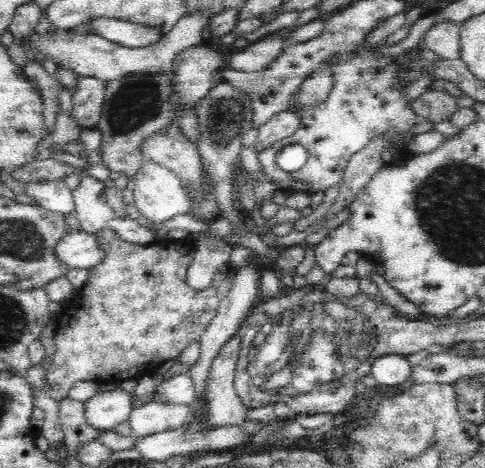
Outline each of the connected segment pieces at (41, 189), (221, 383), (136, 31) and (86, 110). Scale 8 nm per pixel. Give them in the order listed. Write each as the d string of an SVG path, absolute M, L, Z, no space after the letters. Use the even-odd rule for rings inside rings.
M66 176L58 180L44 182L24 182L25 191L28 196L40 207L52 212L60 212L64 217L75 210L73 190L68 189L65 182Z
M232 336L226 340L212 362L204 396L206 428L210 430L246 424L244 416L248 408L242 404L234 386L240 344L240 338Z
M92 18L84 27L90 27L110 42L128 47L143 49L144 46L155 45L164 35L156 27L126 22L116 18Z
M79 77L76 92L72 94L74 102L72 117L81 128L94 128L101 117L105 100L105 81L94 77Z

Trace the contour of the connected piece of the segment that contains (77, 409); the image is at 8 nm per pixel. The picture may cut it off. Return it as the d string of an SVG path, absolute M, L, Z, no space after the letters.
M68 396L58 401L58 406L66 451L77 452L84 444L97 441L101 432L86 422L84 403L72 400Z

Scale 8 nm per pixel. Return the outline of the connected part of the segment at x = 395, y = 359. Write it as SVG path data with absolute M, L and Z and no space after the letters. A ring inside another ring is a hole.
M385 354L377 358L370 373L378 382L378 386L392 387L407 382L413 368L406 357L401 354Z

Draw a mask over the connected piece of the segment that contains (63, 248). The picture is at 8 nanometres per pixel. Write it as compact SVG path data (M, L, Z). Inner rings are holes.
M72 231L66 233L55 246L55 253L60 262L72 268L94 268L106 258L106 251L100 249L100 243L96 235L84 231Z

